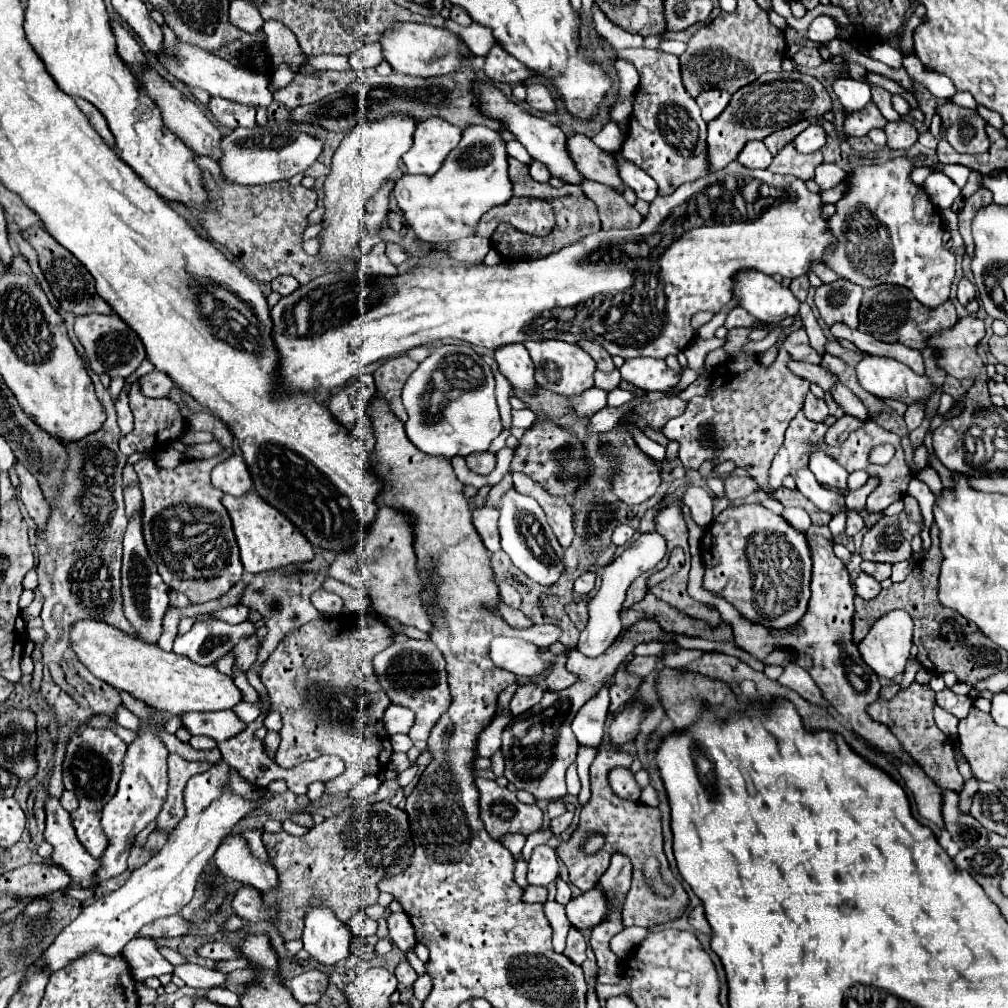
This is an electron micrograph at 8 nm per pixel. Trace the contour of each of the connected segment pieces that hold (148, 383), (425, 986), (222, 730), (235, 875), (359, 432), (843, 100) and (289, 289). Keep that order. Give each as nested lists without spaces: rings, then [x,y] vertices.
[[[154,370],[154,372],[140,378],[142,394],[148,396],[148,398],[164,398],[164,396],[168,396],[172,386],[174,386],[174,382],[164,372],[158,372],[158,370]]]
[[[424,974],[424,976],[420,976],[420,978],[414,982],[414,996],[416,996],[420,1002],[424,1002],[426,996],[430,994],[430,988],[432,988],[432,978],[430,978],[428,974]]]
[[[222,710],[222,712],[186,712],[180,716],[182,726],[192,734],[192,736],[208,736],[214,738],[216,742],[224,742],[246,724],[238,720],[238,716],[232,710]]]
[[[240,834],[226,836],[220,842],[214,854],[214,864],[228,880],[240,882],[244,886],[270,890],[278,884],[276,870],[270,864],[258,860],[250,850],[248,840]]]
[[[364,410],[364,412],[360,414],[358,424],[356,424],[354,430],[352,430],[352,436],[362,438],[362,440],[364,440],[364,450],[366,450],[366,452],[372,452],[372,446],[374,446],[374,428],[372,428],[368,410]]]
[[[838,78],[832,84],[834,94],[838,96],[840,104],[848,112],[858,112],[870,102],[870,88],[866,82],[858,82],[852,78]]]
[[[278,276],[270,284],[272,284],[272,290],[278,292],[280,296],[288,296],[288,294],[292,294],[300,286],[298,280],[292,278],[292,276]]]

